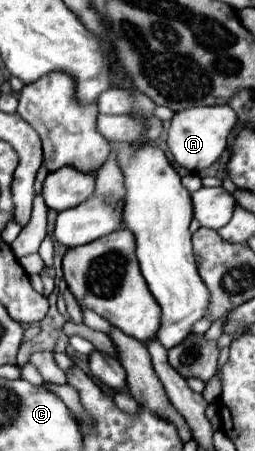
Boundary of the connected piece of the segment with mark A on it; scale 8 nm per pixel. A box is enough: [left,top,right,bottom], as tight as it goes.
[167,105,237,171]

